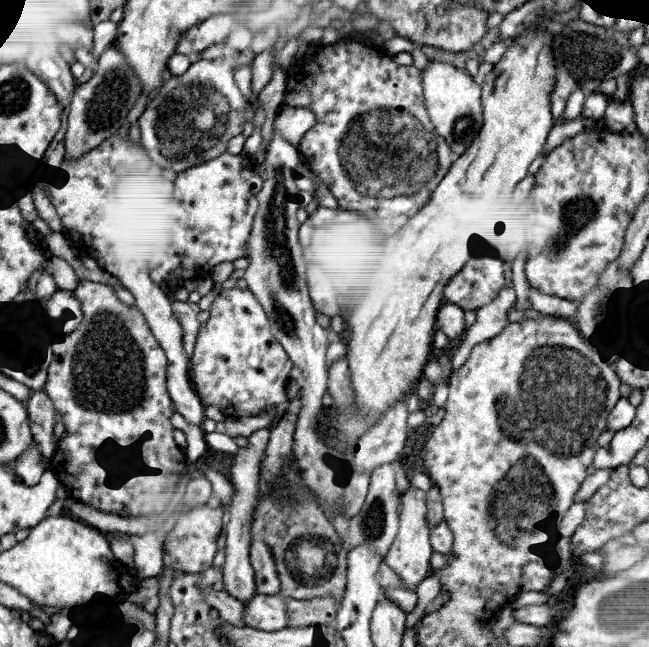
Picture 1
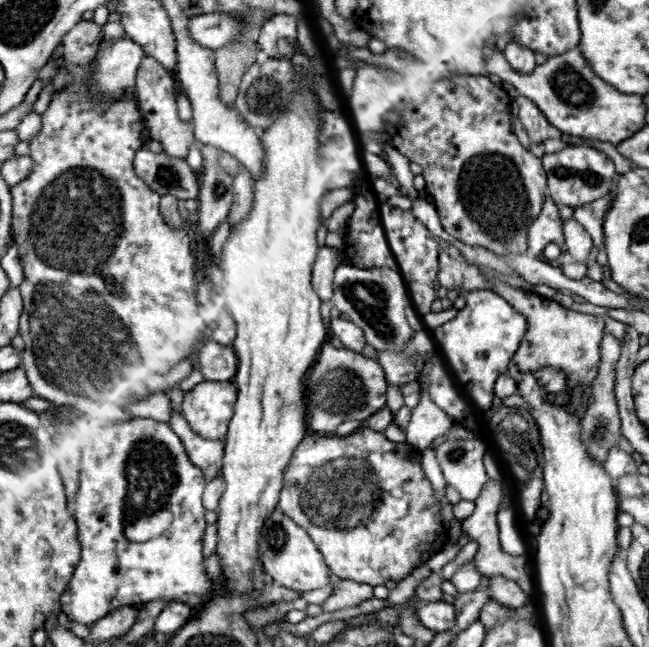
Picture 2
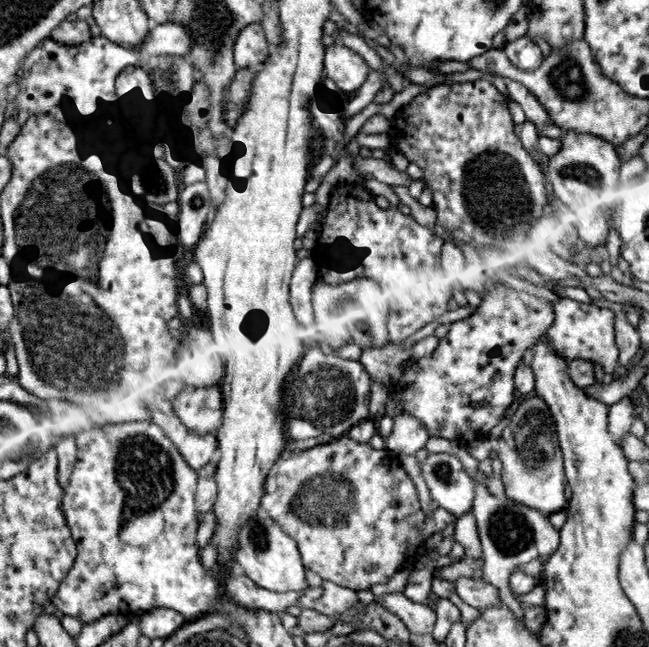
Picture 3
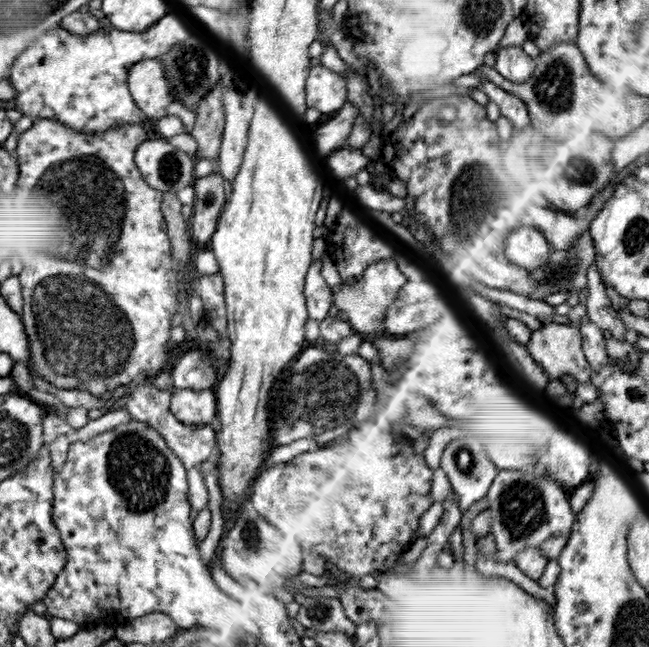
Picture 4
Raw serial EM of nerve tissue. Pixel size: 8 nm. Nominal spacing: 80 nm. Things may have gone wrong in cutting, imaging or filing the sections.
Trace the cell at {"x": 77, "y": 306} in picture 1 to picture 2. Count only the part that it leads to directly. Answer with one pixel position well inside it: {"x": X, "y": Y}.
{"x": 548, "y": 229}

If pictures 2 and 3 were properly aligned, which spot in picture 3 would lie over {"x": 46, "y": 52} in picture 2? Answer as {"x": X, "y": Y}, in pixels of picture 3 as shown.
{"x": 31, "y": 56}

